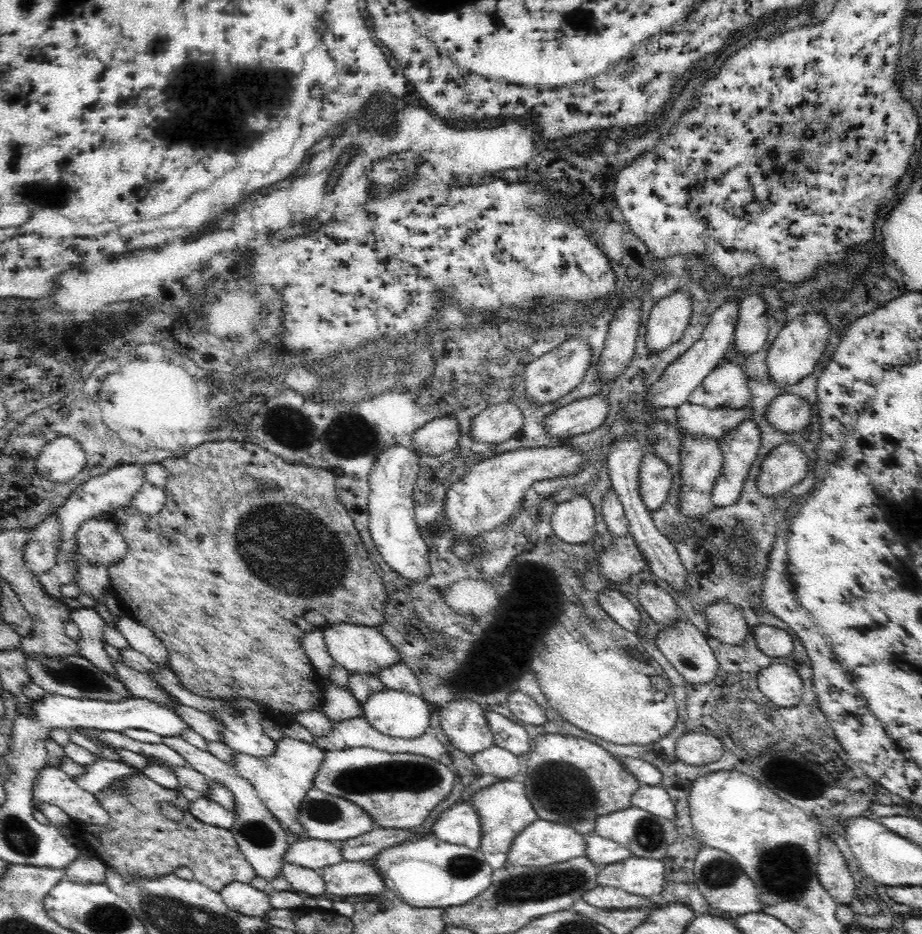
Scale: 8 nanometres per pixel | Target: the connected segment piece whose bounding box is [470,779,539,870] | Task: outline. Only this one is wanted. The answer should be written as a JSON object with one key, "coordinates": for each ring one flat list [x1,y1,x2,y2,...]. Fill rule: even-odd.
{"coordinates":[[502,779,492,785,480,789,470,799,479,813,481,820,481,851,493,870,502,868,507,862,513,840,535,820,539,819,531,800,525,792,525,784,513,779]]}

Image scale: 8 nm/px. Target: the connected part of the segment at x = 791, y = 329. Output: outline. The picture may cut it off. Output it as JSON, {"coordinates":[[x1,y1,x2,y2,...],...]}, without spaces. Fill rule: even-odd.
{"coordinates":[[818,310,798,315,792,322,786,323,776,334,766,354,766,371,772,383,778,387,790,387,808,376,814,370,816,360,819,360,824,352,828,332,828,322,824,320,824,314]]}

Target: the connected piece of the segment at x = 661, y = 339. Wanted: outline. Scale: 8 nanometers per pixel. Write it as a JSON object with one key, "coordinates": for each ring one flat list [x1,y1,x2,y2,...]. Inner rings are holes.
{"coordinates":[[673,292,655,303,644,323,644,343,650,353,658,354,676,344,690,322,692,305,686,293]]}

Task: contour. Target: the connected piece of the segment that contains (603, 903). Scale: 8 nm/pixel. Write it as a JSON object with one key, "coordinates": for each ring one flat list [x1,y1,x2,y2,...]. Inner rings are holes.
{"coordinates":[[598,885,596,888,584,892,583,899,590,906,609,911,618,908,640,908,640,904,650,902,649,898,631,895,625,890,604,885]]}

